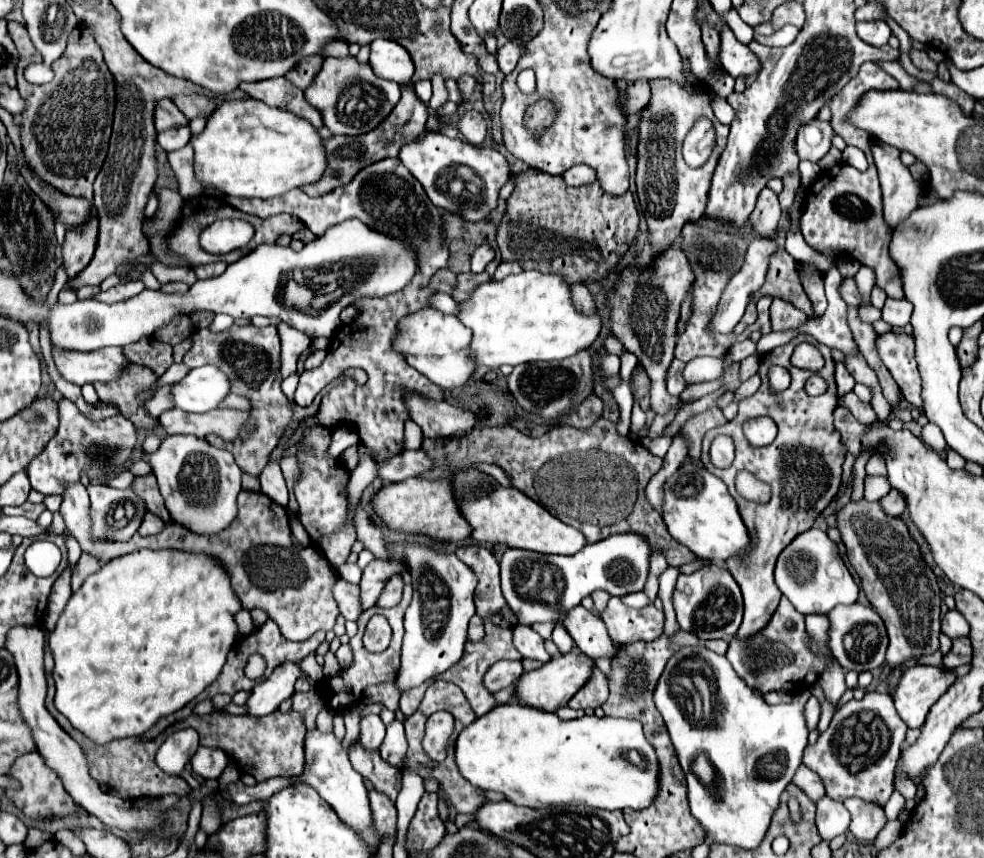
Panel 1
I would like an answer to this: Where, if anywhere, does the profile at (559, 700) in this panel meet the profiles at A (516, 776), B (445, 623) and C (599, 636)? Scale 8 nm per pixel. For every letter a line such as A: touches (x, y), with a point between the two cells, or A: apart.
A: touches (537, 708)
B: apart
C: touches (584, 654)

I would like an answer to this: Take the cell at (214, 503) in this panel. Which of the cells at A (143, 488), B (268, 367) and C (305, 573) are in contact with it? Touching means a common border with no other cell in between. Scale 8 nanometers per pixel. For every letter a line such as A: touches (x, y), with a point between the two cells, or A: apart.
A: touches (162, 497)
B: touches (227, 451)
C: touches (212, 533)

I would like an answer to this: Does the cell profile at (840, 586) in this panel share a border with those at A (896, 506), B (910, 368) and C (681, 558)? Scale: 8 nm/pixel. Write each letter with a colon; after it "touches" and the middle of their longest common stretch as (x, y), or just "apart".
A: apart
B: apart
C: apart

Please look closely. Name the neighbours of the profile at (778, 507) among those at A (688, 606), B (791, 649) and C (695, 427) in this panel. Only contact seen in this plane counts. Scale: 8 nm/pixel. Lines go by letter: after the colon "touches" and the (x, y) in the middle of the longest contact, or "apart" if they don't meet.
A: touches (741, 595)
B: touches (766, 623)
C: touches (705, 436)

